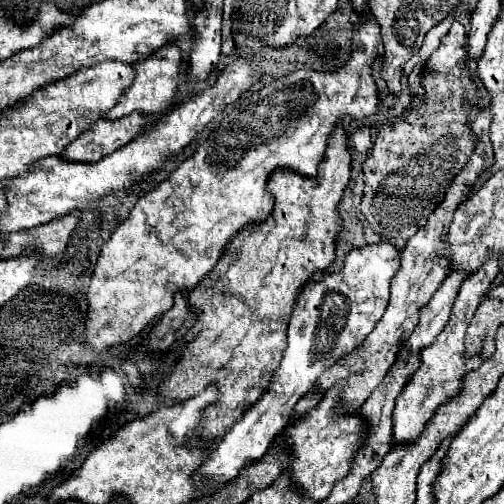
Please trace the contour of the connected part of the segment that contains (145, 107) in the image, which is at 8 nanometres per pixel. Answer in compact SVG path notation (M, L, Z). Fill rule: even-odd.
M167 44L165 48L157 50L147 60L137 64L137 68L141 68L141 72L137 72L137 80L133 80L133 88L129 88L129 92L125 92L125 96L121 96L121 100L117 102L117 108L113 108L113 112L109 112L107 118L117 120L117 118L123 118L135 110L149 112L149 114L165 112L177 96L177 82L179 82L179 74L181 74L181 64L183 64L183 54L181 54L181 48L175 44Z

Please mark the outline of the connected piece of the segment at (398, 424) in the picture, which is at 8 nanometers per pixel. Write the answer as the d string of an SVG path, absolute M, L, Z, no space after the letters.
M491 254L483 262L483 266L477 272L473 272L473 276L469 276L461 284L445 330L435 338L435 342L431 346L423 348L423 352L419 354L421 364L419 364L417 372L413 372L409 376L405 388L397 396L395 410L393 410L393 442L411 442L411 440L415 440L421 434L421 430L425 428L427 420L433 416L435 408L461 390L463 374L467 370L473 370L475 366L479 366L483 362L481 356L473 356L473 358L465 356L465 330L467 330L467 326L473 318L473 312L477 310L477 304L481 302L481 296L485 296L489 286L499 276L499 272L503 268L501 262L503 262L501 256Z

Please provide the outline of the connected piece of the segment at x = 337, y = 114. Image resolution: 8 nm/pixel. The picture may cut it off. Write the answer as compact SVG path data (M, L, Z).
M355 12L351 56L345 66L331 72L297 70L239 100L233 108L229 108L229 112L223 112L217 116L217 120L213 120L213 124L209 124L207 140L197 146L197 152L191 158L181 162L155 190L149 190L137 200L129 218L103 246L93 270L91 286L87 290L87 330L97 332L97 336L89 336L87 342L95 350L121 344L139 334L155 316L161 316L173 308L173 298L179 290L191 290L205 276L205 272L215 268L225 246L235 238L237 232L249 224L261 224L261 220L265 220L273 208L273 196L267 190L267 182L275 170L287 168L299 172L301 176L317 176L317 166L325 158L327 140L337 124L343 120L363 120L379 112L381 100L373 80L373 62L383 56L383 46L379 42L381 28L371 12Z

